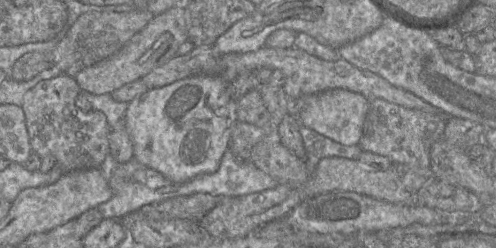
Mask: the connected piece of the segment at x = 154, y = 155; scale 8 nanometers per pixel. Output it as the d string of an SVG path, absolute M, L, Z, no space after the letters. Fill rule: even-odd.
M193 75L166 86L149 88L128 104L124 115L124 127L133 144L133 158L176 183L216 172L238 121L237 102L230 94L230 82L218 75Z

